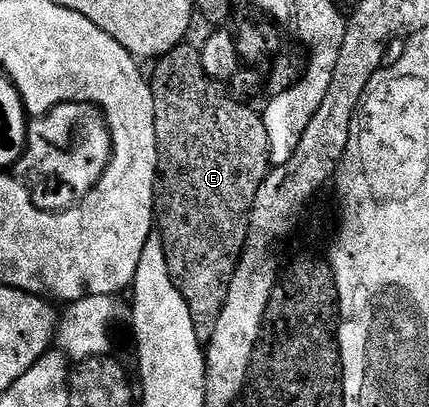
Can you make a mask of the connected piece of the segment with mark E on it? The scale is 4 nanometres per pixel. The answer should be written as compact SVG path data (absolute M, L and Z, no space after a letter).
M182 43L176 45L171 51L167 51L156 62L151 73L151 84L153 86L153 98L155 99L155 139L157 140L157 193L153 197L153 207L155 210L155 225L163 239L163 247L167 251L167 271L171 271L171 279L175 287L183 295L187 303L187 311L191 311L191 323L195 323L195 335L203 343L215 335L215 323L219 323L219 315L223 311L225 302L225 291L227 282L237 269L241 261L241 254L245 252L246 245L249 244L249 214L253 212L255 195L259 195L259 187L263 179L269 174L271 162L269 159L269 136L265 126L265 118L260 112L257 113L244 101L236 101L233 94L222 82L216 81L207 75L203 69L203 59L201 50L195 44Z

